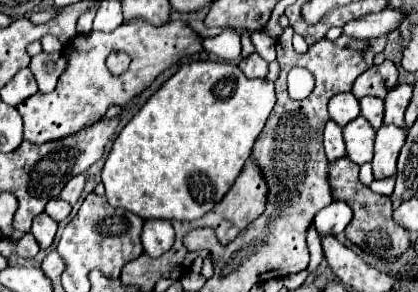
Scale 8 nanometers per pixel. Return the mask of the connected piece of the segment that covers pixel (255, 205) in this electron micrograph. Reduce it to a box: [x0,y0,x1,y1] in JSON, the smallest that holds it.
[193,159,267,245]

